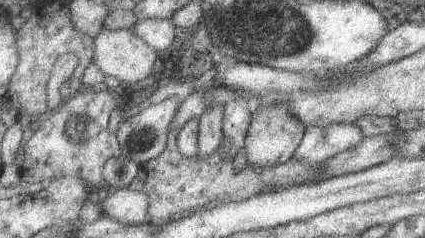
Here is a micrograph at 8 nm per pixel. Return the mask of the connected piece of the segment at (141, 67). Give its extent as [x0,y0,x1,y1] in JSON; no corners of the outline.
[95,28,163,90]

